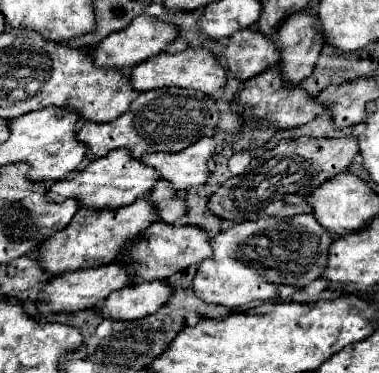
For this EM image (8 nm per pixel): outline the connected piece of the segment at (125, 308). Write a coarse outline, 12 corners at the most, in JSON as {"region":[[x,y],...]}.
{"region":[[162,280],[112,292],[98,312],[140,320],[162,308],[172,288]]}

